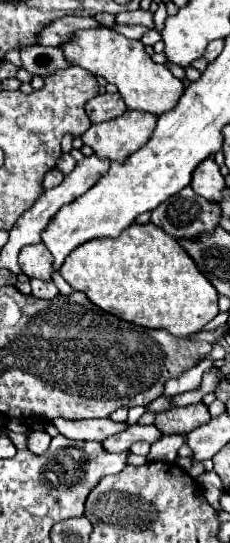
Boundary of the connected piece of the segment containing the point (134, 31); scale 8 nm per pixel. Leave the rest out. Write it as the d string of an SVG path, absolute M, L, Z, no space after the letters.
M116 25L114 29L116 29L118 33L122 33L122 35L126 35L128 39L140 39L140 37L148 31L148 27L144 27L144 25L128 25L128 27Z

